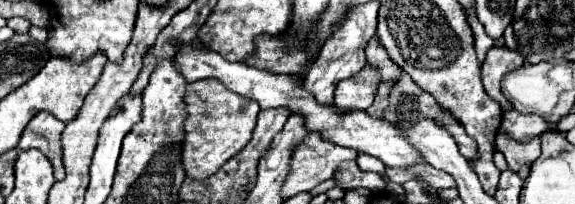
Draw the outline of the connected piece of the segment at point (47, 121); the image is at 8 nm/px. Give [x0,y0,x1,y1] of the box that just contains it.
[18,112,64,180]

